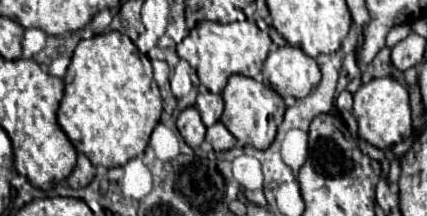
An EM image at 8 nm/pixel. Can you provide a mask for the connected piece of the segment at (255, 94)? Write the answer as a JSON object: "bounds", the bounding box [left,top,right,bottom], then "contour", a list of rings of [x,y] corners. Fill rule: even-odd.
{"bounds":[221,75,286,149],"contour":[[[231,75],[227,87],[223,89],[224,111],[221,123],[241,141],[249,143],[255,149],[267,149],[277,133],[279,123],[283,121],[286,105],[271,87],[245,77],[245,75]],[[279,105],[279,107],[277,107]]]}

